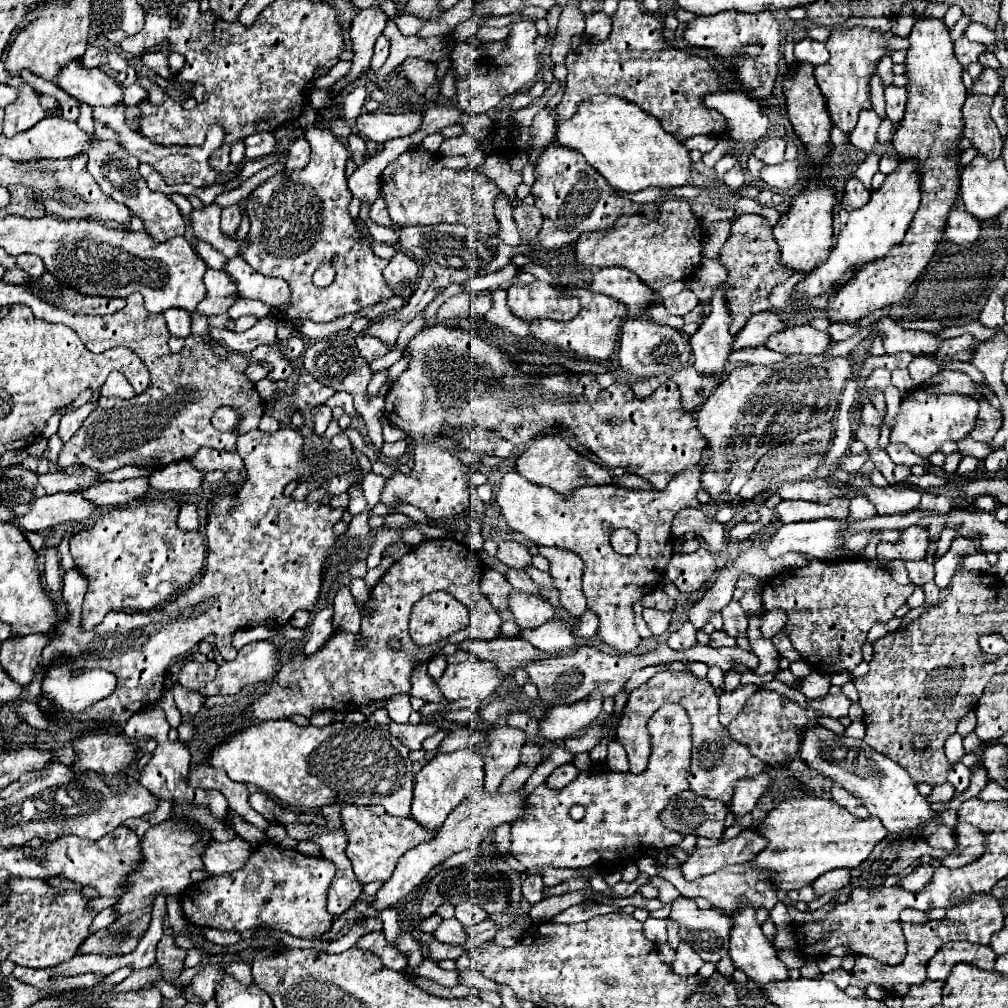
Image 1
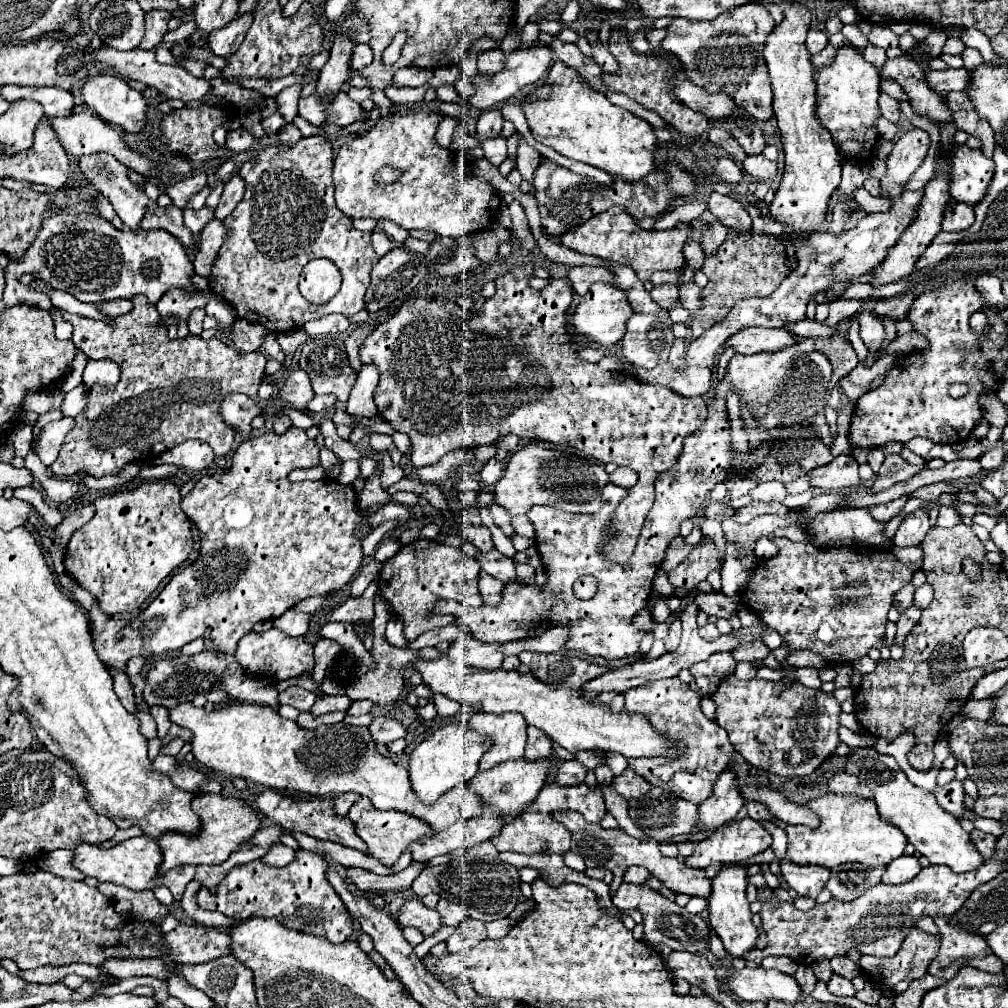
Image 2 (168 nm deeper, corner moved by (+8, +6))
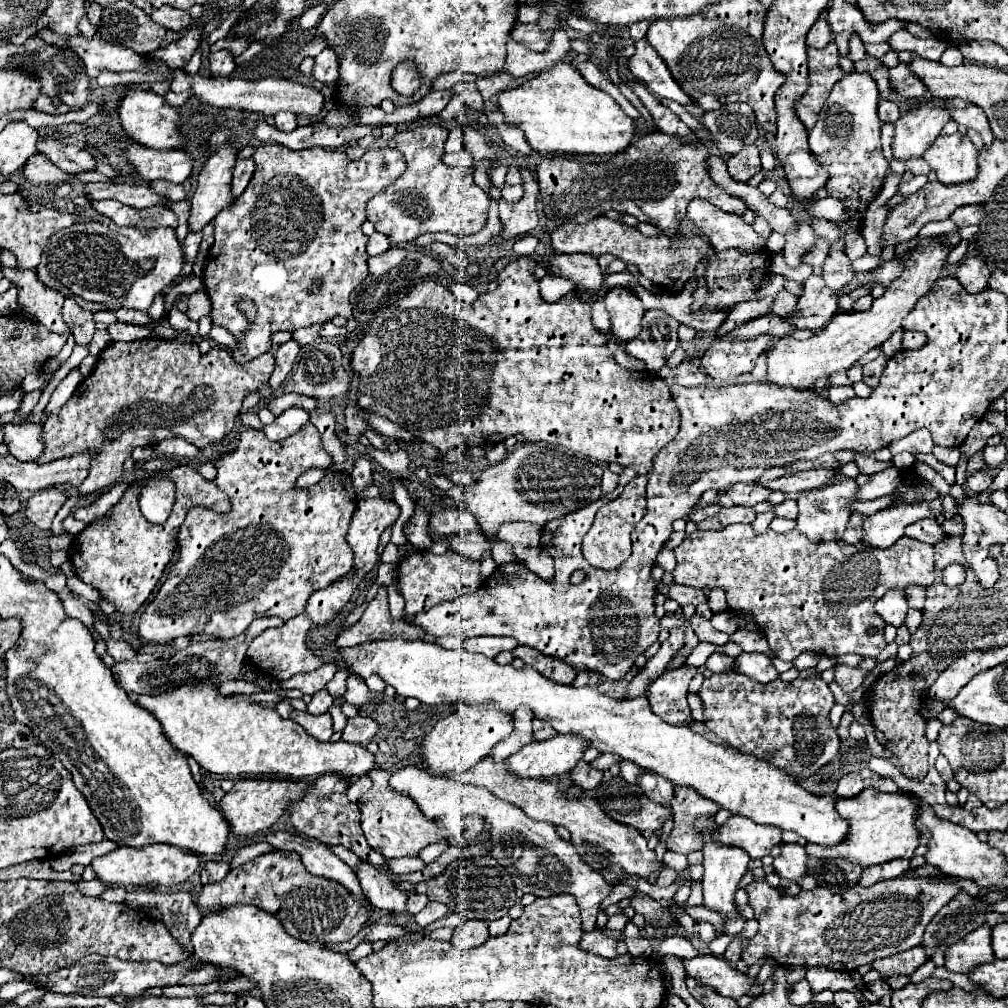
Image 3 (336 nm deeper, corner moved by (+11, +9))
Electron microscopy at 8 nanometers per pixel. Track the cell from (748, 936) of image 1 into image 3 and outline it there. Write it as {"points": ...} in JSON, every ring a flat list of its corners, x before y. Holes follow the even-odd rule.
{"points":[[699,818,695,822,695,828,699,832,705,834,705,846,703,846,703,866,705,866,705,874,701,878,703,882,703,896,705,896,705,906,715,910,717,914,721,914,725,918,725,924,723,924,723,932,725,936,739,936,741,930,745,928,747,920,739,914,739,908,735,904,735,892,737,892,737,886,739,886,739,880,743,878,743,874,747,872,747,864,749,864,749,854,745,854,741,848,731,848,731,846,721,846,717,842,713,842,709,838,709,834,717,828,715,822,707,820,707,818]]}

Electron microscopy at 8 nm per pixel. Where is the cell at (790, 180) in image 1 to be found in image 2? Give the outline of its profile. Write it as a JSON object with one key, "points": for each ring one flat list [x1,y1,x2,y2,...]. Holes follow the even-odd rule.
{"points":[[752,155,752,157,746,157,742,161,742,169,748,177,754,177,758,181,766,181,766,179,774,179,776,177,776,163,774,161,768,161,764,155]]}

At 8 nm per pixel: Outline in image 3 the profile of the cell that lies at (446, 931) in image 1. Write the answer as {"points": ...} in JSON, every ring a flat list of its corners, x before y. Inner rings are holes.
{"points":[[363,862,357,870,357,878,365,896,375,908,389,912,407,912,407,894,387,878,387,870,383,866]]}

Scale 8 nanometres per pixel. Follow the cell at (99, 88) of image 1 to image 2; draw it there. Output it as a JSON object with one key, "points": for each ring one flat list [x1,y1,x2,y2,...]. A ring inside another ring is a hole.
{"points":[[90,77,82,87,82,99,102,119,128,133,140,133,144,129,148,101,120,77]]}

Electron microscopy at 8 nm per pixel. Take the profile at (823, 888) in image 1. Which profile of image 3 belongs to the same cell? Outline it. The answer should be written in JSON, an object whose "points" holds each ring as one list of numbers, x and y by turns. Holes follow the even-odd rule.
{"points":[[785,844,781,854,773,860,773,868,781,878,799,882,801,878,807,876,809,870,807,862,809,862,809,854,801,844]]}

